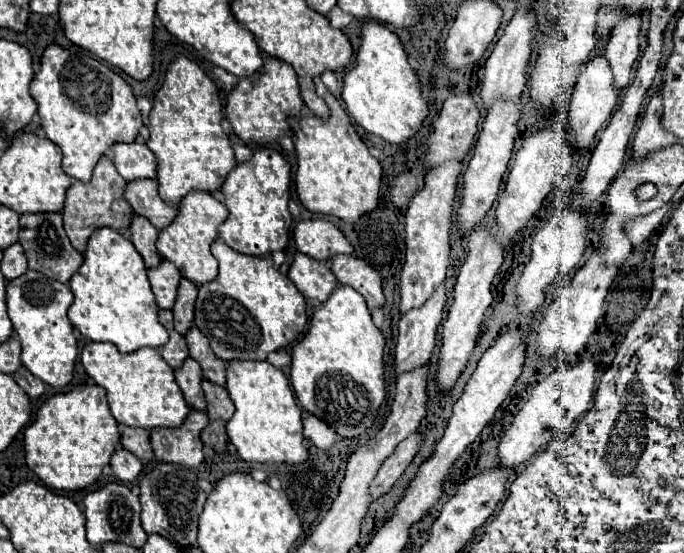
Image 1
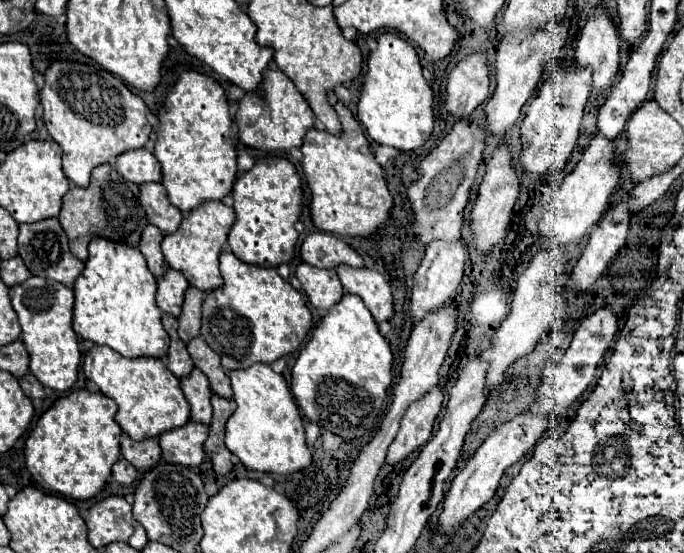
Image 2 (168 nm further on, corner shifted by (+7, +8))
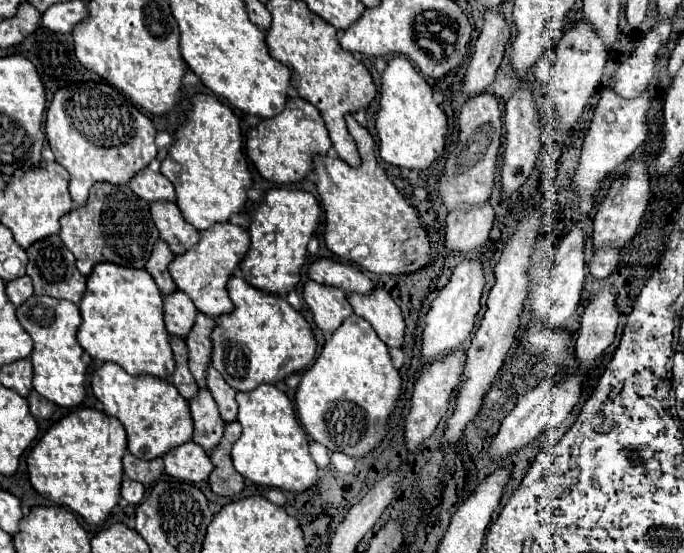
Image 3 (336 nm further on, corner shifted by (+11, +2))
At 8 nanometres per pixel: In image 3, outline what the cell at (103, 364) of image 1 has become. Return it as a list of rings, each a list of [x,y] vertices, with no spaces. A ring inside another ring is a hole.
[[[104,362],[92,372],[92,392],[104,404],[104,412],[116,416],[128,436],[128,450],[142,458],[152,460],[164,456],[170,448],[184,444],[192,438],[192,418],[188,402],[166,380],[154,376],[130,376],[114,362]]]

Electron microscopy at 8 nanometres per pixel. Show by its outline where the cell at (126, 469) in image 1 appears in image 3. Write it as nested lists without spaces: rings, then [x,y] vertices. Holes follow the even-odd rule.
[[[124,478],[124,480],[122,480],[120,494],[122,494],[122,498],[124,498],[128,504],[140,504],[140,500],[142,500],[144,494],[146,494],[146,488],[144,488],[144,484],[140,484],[140,482],[136,482],[136,480]]]

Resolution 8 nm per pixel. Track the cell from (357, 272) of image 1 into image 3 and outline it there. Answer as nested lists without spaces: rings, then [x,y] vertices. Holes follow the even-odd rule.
[[[374,288],[368,294],[348,294],[348,302],[358,316],[368,320],[380,340],[388,346],[402,346],[404,340],[404,318],[400,306],[392,300],[392,296],[382,290]]]

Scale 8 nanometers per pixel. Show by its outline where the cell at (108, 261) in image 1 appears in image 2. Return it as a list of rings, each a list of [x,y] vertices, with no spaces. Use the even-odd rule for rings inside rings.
[[[94,238],[88,246],[88,262],[84,272],[74,284],[74,332],[94,344],[106,344],[126,358],[164,358],[168,354],[168,334],[162,328],[162,310],[156,306],[156,278],[146,266],[146,260],[138,248],[108,242],[106,238]]]

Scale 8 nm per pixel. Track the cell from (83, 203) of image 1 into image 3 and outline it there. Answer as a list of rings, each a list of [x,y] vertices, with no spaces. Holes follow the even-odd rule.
[[[96,182],[90,188],[88,202],[84,206],[64,214],[60,218],[60,226],[62,226],[60,238],[62,238],[64,246],[74,254],[76,268],[84,276],[88,276],[88,272],[92,272],[92,266],[98,264],[98,262],[114,262],[114,264],[122,264],[122,266],[144,268],[146,258],[148,258],[148,246],[152,250],[152,244],[158,240],[158,232],[156,232],[154,222],[150,218],[148,202],[144,198],[136,196],[134,192],[132,192],[132,198],[128,198],[128,194],[122,190],[122,186],[116,186],[116,184],[110,184],[110,182]]]

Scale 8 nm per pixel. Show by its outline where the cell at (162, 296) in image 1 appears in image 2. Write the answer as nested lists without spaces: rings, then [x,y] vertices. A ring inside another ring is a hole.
[[[170,268],[162,278],[158,278],[156,302],[158,302],[160,310],[178,318],[180,306],[184,304],[184,290],[188,290],[186,278],[180,272]]]

